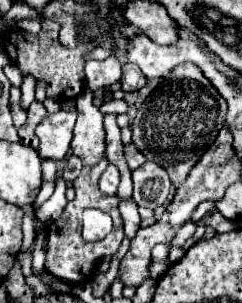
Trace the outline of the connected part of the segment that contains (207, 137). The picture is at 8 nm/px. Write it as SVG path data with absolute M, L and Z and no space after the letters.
M192 64L176 66L160 80L156 90L142 102L132 122L132 144L148 158L166 168L172 184L184 182L188 170L200 160L206 146L224 126L226 106L216 88Z

